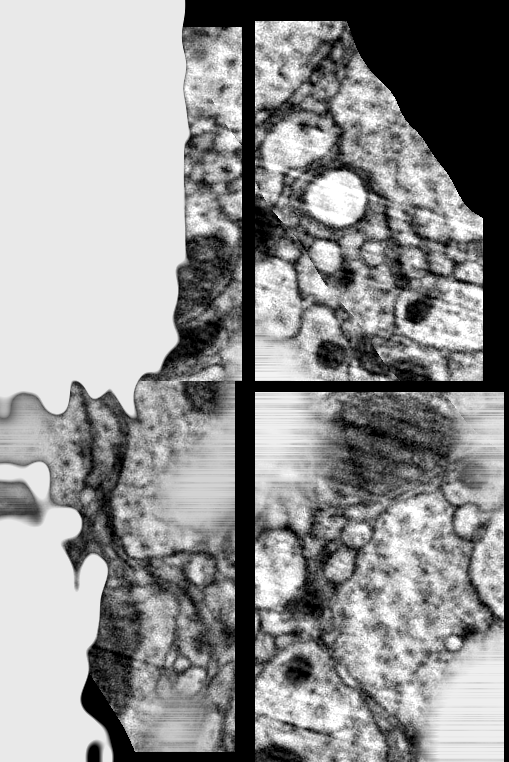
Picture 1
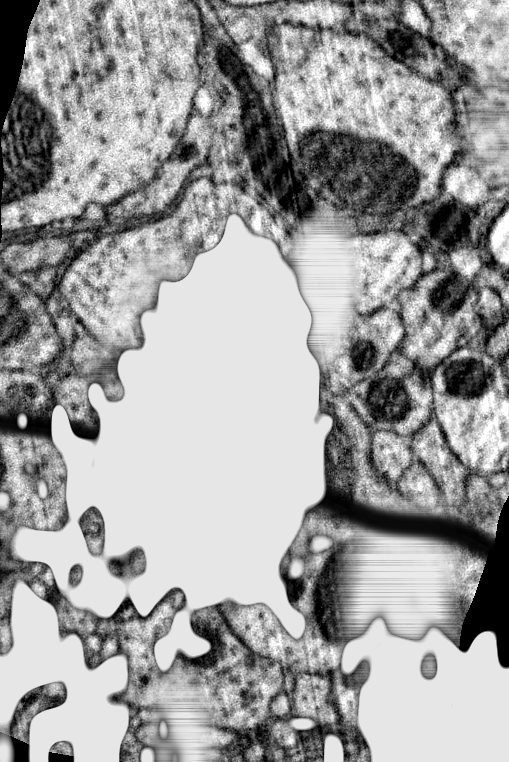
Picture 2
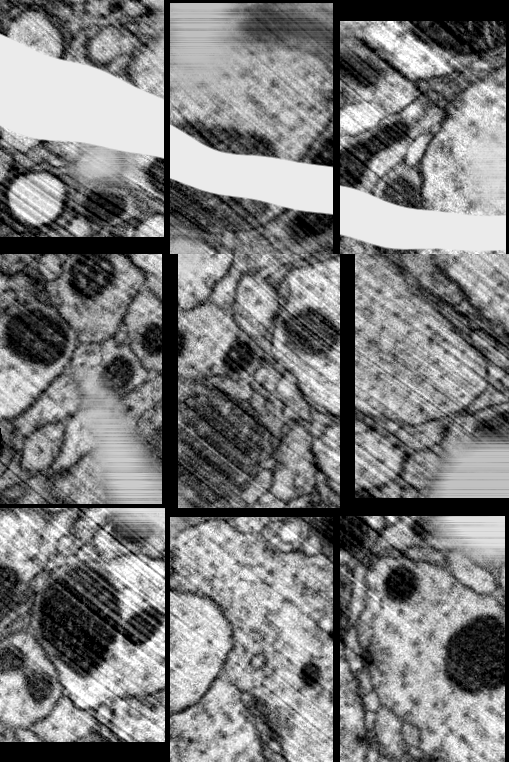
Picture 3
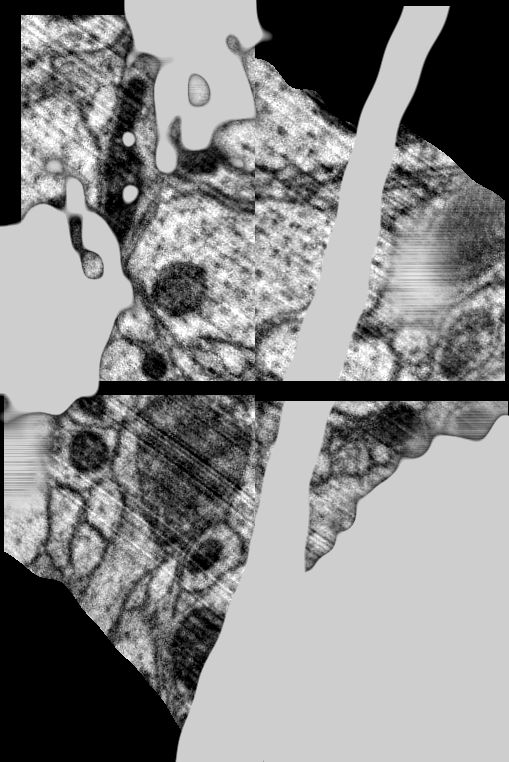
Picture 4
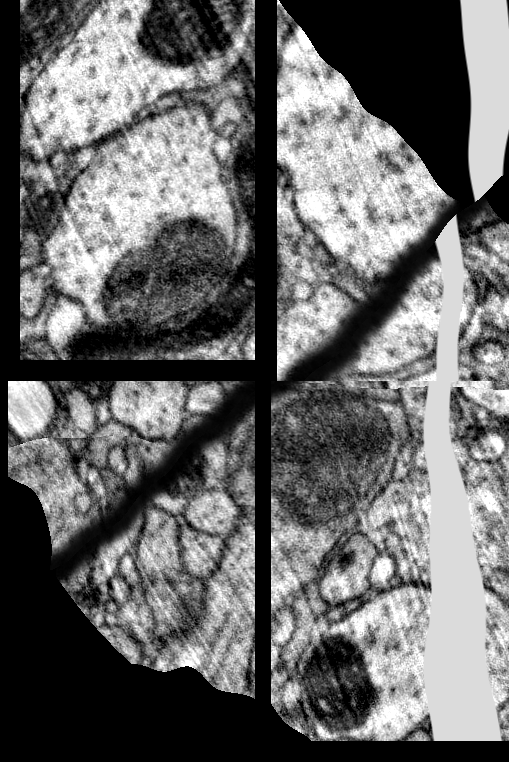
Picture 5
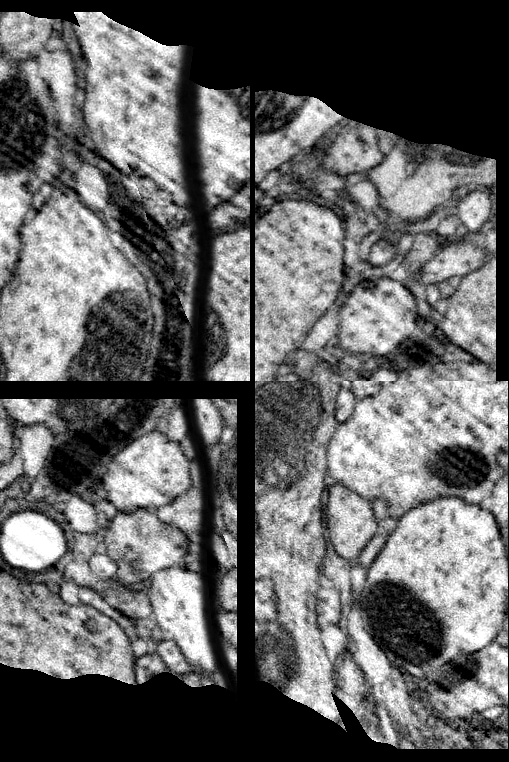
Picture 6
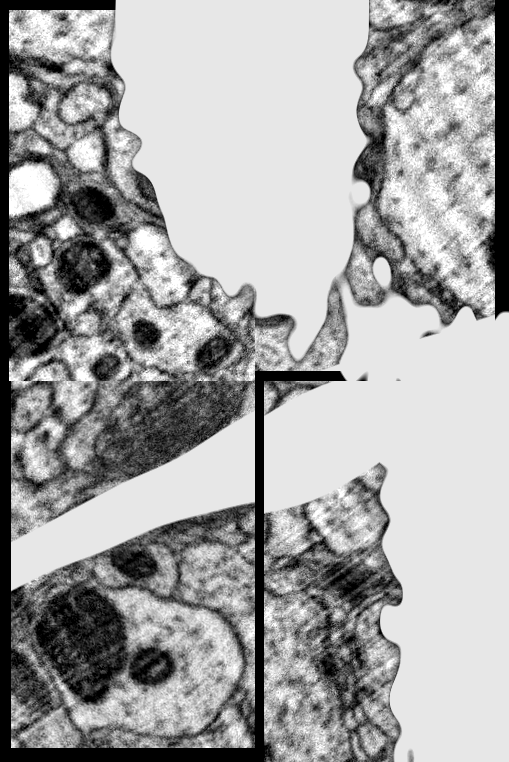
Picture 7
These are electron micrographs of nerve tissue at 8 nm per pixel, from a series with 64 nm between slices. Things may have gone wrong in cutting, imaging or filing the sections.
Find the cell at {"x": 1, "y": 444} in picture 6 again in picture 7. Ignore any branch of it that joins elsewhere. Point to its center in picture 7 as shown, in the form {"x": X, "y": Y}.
{"x": 79, "y": 102}

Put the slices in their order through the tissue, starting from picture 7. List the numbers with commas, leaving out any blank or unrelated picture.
7, 3, 4, 2, 1, 5, 6

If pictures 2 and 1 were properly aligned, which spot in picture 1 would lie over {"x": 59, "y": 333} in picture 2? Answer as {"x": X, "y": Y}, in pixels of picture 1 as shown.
{"x": 169, "y": 576}

